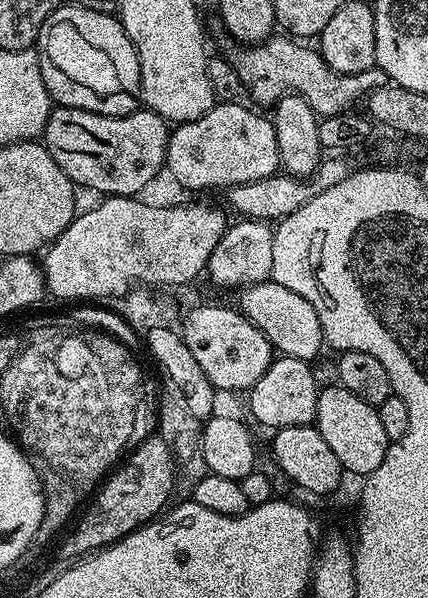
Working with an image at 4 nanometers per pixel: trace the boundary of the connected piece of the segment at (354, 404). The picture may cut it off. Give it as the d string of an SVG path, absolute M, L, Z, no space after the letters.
M335 386L319 391L316 402L314 424L320 438L328 442L328 447L336 458L340 458L343 469L347 473L355 472L359 478L365 478L384 462L384 454L390 449L391 440L384 434L384 426L380 423L380 414L375 405L364 402L364 398L356 398L352 390Z

